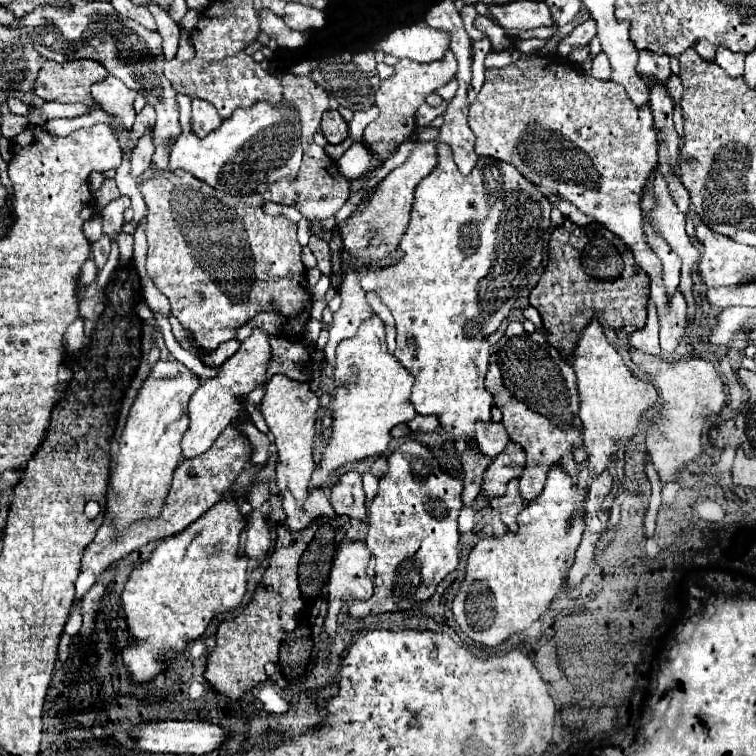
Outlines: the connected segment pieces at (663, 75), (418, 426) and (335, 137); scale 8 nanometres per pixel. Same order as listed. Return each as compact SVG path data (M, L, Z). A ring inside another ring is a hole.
M638 50L640 60L636 70L640 74L648 74L648 78L654 78L662 84L666 84L668 76L670 76L670 60L666 54L654 54L650 50Z
M418 414L414 420L410 420L408 422L408 428L410 430L436 430L440 426L440 420L438 420L438 416L422 416L422 414Z
M326 110L322 116L322 134L330 144L338 144L348 138L348 124L338 110Z

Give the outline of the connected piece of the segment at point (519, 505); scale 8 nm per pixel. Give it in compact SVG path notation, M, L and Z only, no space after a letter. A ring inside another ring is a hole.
M518 478L510 480L510 484L506 486L506 494L504 496L496 496L492 502L490 502L494 508L500 508L500 514L502 514L502 522L506 524L506 528L510 532L516 532L518 530L518 524L516 524L516 516L518 512L522 512L526 508L526 500L520 496L518 492Z

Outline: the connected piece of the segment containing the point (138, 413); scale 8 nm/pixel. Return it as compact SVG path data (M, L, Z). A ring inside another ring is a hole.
M174 356L156 362L150 376L142 382L118 440L116 470L110 474L108 484L106 510L114 514L116 528L124 528L138 518L158 516L162 510L162 500L172 484L172 472L178 460L182 460L180 442L188 428L188 402L200 384L202 378ZM114 496L120 496L120 502L114 502Z

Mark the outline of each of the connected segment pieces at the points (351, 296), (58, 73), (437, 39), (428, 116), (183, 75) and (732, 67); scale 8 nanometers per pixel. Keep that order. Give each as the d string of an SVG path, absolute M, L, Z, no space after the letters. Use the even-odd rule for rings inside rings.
M350 272L346 274L346 278L340 286L340 296L342 296L342 306L334 312L330 338L324 348L328 362L334 362L336 346L342 340L354 336L358 332L358 326L362 324L362 320L372 314L372 308L368 306L368 300L366 300L366 294L360 288L360 282L354 274L350 274Z
M46 60L38 72L34 92L44 98L44 100L54 100L54 102L92 102L90 96L90 86L94 80L102 80L106 76L106 68L94 60L66 60L66 62L54 62Z
M422 22L392 30L378 42L378 48L388 54L394 54L396 58L408 58L414 62L434 62L446 54L448 44L450 40L446 34Z
M442 102L439 107L430 107L427 103L424 103L417 110L416 113L416 125L427 126L429 125L437 116L444 114L446 112L446 108L448 106L448 102Z
M246 52L228 56L224 60L208 62L198 56L194 56L188 62L180 62L178 58L172 58L164 64L164 76L172 82L176 92L186 94L190 98L202 98L208 100L218 108L218 114L228 118L236 108L250 106L256 100L270 100L270 102L282 102L282 86L280 80L266 72L252 56Z
M718 48L716 50L716 62L730 74L730 76L740 76L744 72L744 56L742 52L732 52L728 48Z

